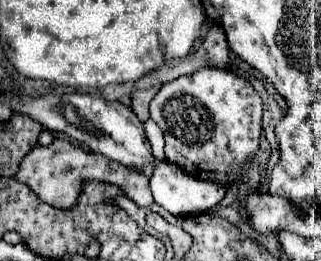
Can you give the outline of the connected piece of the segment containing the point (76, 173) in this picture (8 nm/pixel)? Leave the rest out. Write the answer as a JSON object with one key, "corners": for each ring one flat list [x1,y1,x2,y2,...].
{"corners":[[55,139,49,147,41,147,41,145,33,147,33,151,25,155,25,161,21,161,21,169,17,171,17,175,27,185,31,185,31,189,39,193,43,201,47,201,53,207,61,207,61,209,73,207,79,195,79,189,81,189,81,181,85,179,107,181,107,183,121,187,137,207,153,205,153,193,149,187,149,179,143,173,133,171,115,161,109,161,107,157,101,157,99,153,83,151,81,147,75,147,65,139]]}

